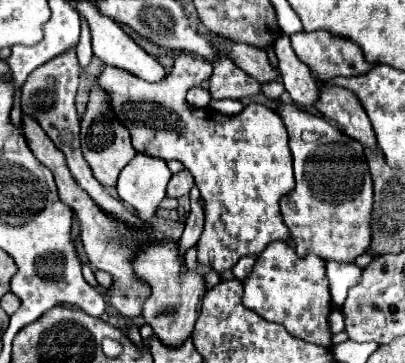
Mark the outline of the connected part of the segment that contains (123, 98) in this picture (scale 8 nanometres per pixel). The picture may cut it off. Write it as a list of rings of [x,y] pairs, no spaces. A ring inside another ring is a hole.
[[[180,54],[174,62],[174,68],[162,82],[146,82],[138,76],[132,76],[132,72],[106,66],[104,72],[98,76],[98,84],[110,92],[114,114],[128,126],[136,152],[150,154],[166,162],[178,160],[192,172],[196,186],[206,200],[204,232],[196,244],[198,264],[210,266],[220,274],[224,270],[232,270],[242,256],[258,256],[274,240],[290,240],[290,232],[282,220],[278,202],[294,188],[294,172],[292,154],[288,148],[288,132],[280,116],[272,108],[262,104],[248,104],[238,116],[224,116],[212,108],[194,108],[186,102],[186,92],[210,80],[210,76],[212,64],[208,60]],[[124,112],[134,112],[134,118],[126,116]]]

